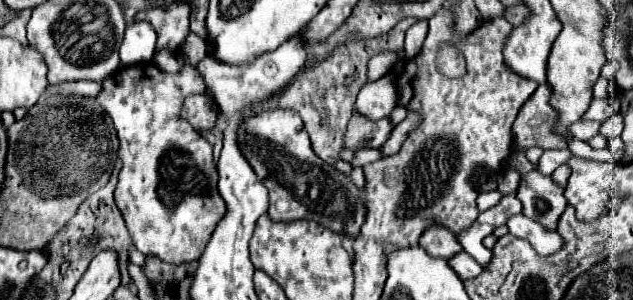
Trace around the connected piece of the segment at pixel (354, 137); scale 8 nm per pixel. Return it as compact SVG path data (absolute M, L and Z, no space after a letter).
M354 111L352 119L348 123L348 129L346 129L344 145L352 151L360 151L364 147L378 149L388 139L390 131L392 131L392 125L390 125L388 117L378 119L378 121L372 123L370 119L366 119L358 111Z

